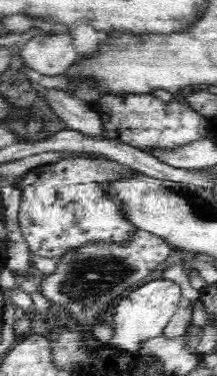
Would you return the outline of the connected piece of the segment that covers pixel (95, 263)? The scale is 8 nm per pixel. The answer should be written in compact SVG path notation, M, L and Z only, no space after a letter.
M137 228L132 239L122 243L88 243L78 249L70 249L62 257L56 257L58 267L52 275L45 275L38 289L52 302L58 303L80 327L90 328L98 323L100 313L120 301L120 295L138 289L139 281L168 259L170 244L158 235Z

